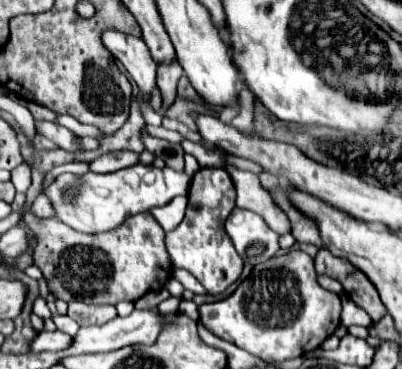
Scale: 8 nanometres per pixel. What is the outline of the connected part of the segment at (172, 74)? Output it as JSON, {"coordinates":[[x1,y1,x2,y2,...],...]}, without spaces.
{"coordinates":[[177,60,157,66,157,86,161,88,161,94,163,94,163,108,173,104,177,96,177,82,181,74,183,74,183,68,179,68]]}

